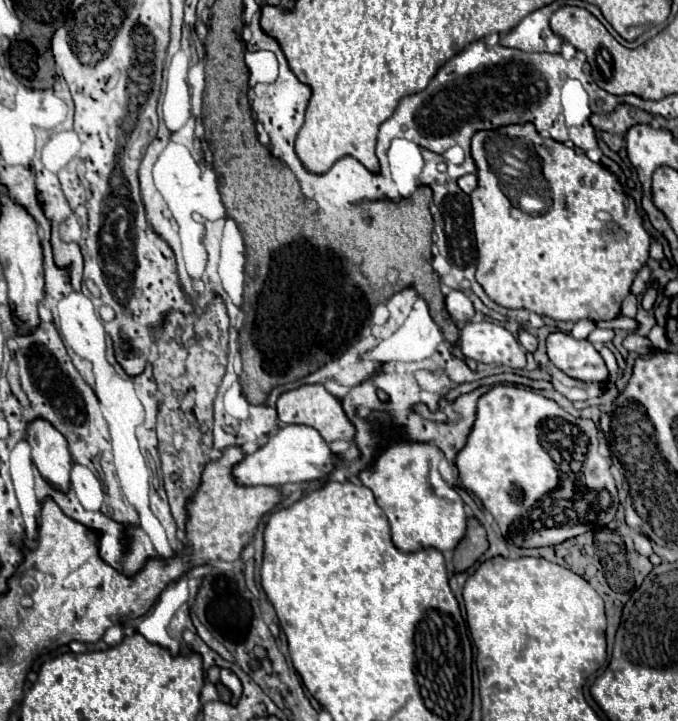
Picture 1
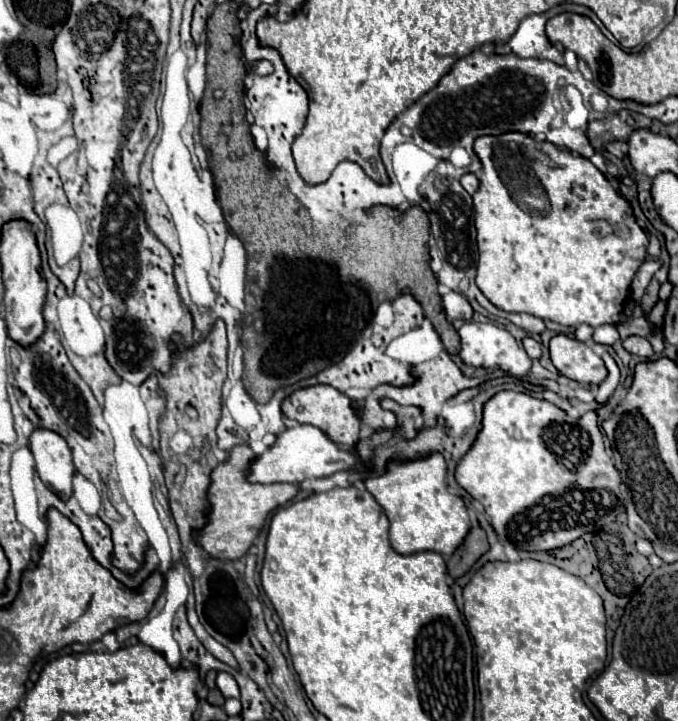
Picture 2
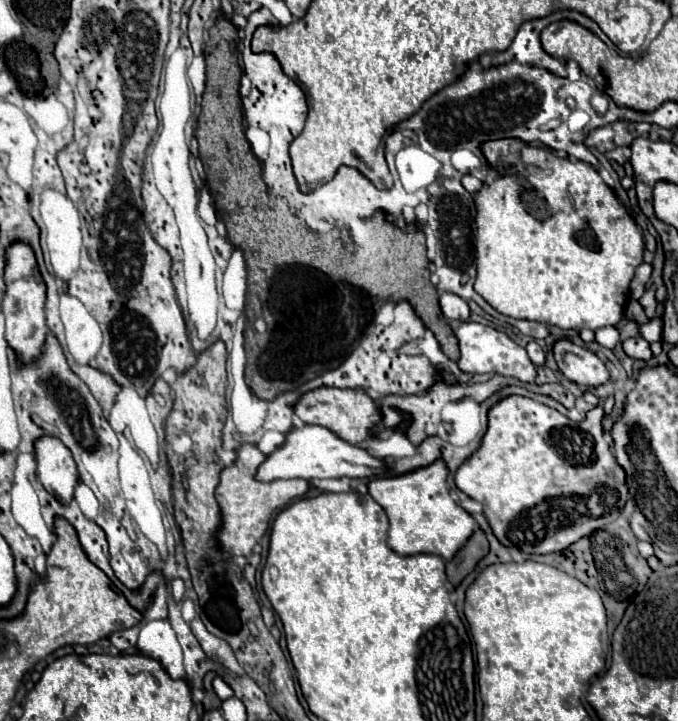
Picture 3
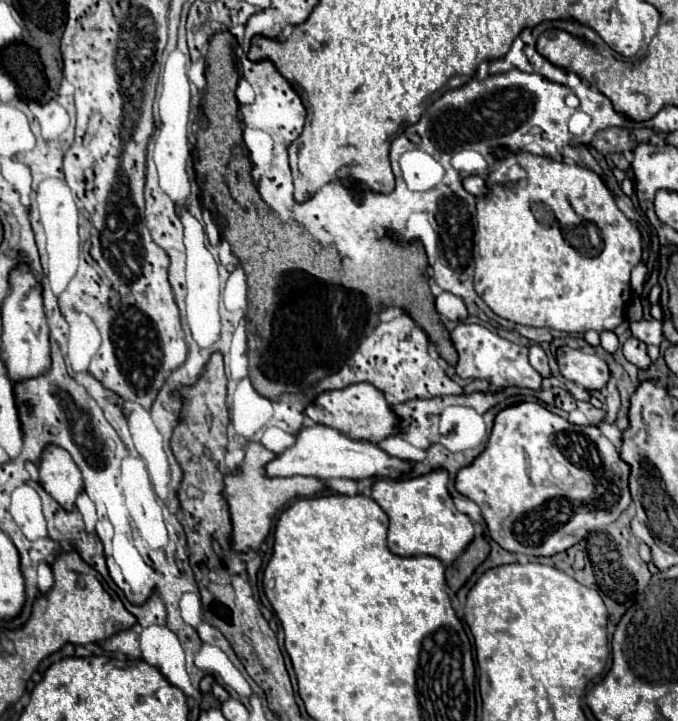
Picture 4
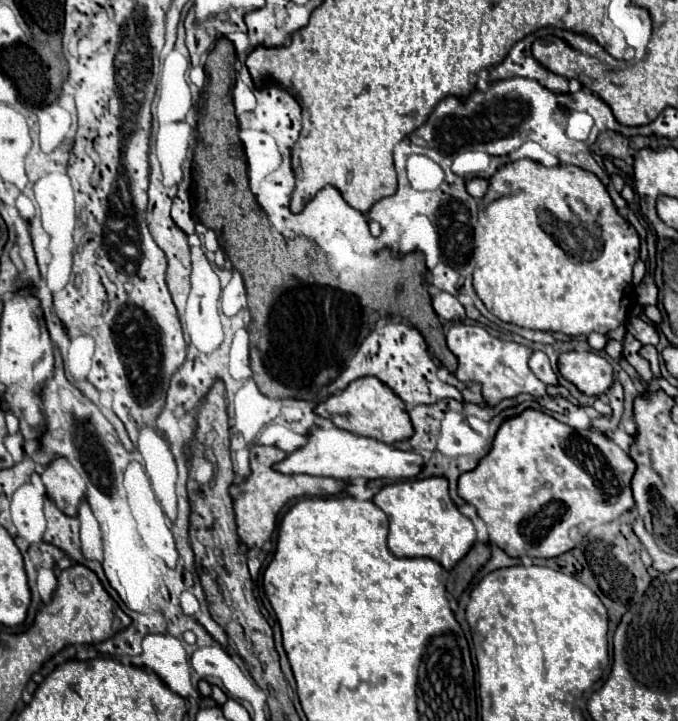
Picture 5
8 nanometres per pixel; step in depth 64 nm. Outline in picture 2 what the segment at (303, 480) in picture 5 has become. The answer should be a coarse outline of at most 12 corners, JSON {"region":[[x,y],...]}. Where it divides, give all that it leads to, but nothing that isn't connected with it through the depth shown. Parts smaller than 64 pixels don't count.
{"region":[[248,444],[212,472],[212,504],[200,548],[246,556],[272,510],[300,484],[252,484]]}

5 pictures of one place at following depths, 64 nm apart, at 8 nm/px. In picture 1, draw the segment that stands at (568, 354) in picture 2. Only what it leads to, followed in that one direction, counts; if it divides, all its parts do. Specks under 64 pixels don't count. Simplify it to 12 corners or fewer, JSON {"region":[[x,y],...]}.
{"region":[[546,340],[550,362],[570,378],[604,382],[606,364],[588,340]]}

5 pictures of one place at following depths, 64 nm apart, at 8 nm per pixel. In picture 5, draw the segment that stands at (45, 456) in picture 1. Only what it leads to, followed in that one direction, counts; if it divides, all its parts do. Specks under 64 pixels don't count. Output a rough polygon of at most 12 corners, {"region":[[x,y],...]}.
{"region":[[54,460],[42,482],[50,500],[76,516],[86,484],[68,460]]}

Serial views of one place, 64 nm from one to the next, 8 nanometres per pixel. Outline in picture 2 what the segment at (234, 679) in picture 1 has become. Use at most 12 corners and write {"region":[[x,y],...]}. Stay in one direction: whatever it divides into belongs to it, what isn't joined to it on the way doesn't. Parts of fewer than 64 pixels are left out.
{"region":[[226,672],[216,676],[224,698],[240,696],[236,680]]}

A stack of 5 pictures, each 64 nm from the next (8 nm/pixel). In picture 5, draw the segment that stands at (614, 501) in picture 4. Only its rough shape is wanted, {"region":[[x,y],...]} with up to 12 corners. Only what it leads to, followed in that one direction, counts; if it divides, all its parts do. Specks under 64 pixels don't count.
{"region":[[538,410],[458,494],[508,556],[556,558],[634,508],[636,464]]}

